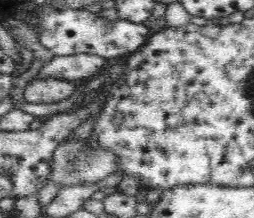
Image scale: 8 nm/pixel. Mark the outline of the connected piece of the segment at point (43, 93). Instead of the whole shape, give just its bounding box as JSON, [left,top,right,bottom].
[23,79,76,104]

